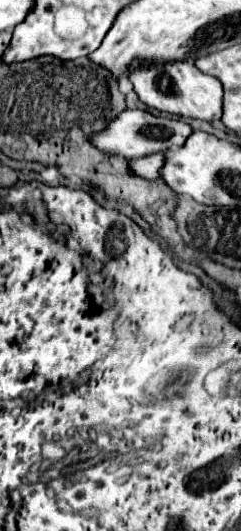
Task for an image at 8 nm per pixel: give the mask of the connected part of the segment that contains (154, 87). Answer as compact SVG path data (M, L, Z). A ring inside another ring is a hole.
M187 61L167 63L167 65L159 65L159 67L137 63L135 71L129 73L129 81L133 83L139 99L149 107L159 109L161 113L201 119L201 121L209 121L209 123L219 123L223 117L221 115L221 111L223 111L221 81L201 73L195 65L191 65Z

